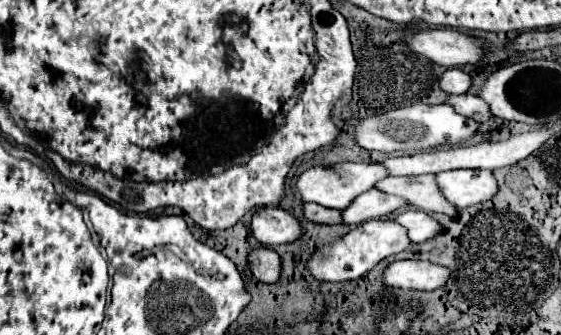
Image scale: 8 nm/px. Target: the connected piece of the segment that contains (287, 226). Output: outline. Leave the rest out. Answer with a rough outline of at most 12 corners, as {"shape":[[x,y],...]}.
{"shape":[[281,207],[255,211],[251,231],[265,247],[303,237],[297,217]]}

